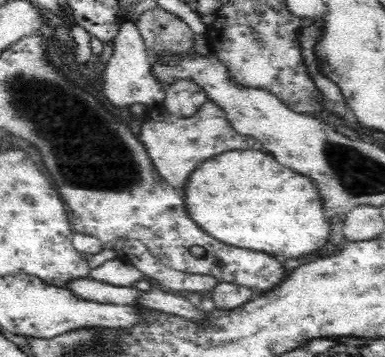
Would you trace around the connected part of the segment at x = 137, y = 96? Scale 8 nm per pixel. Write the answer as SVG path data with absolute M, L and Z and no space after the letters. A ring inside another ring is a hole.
M128 17L124 23L121 23L113 42L114 52L102 74L103 94L112 108L125 108L132 104L155 105L163 103L166 95L165 86L152 75L154 56L153 53L147 52L147 47L135 22L135 19Z

